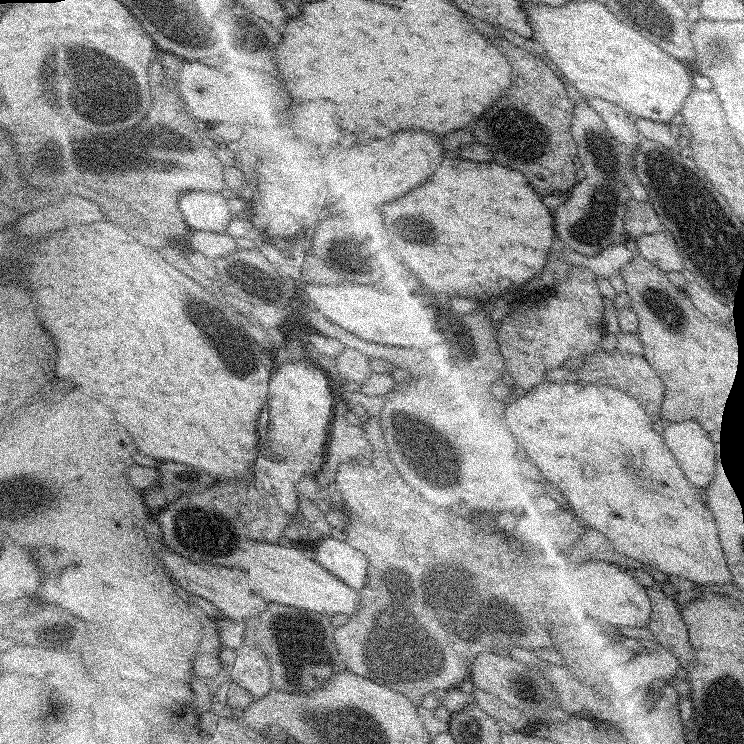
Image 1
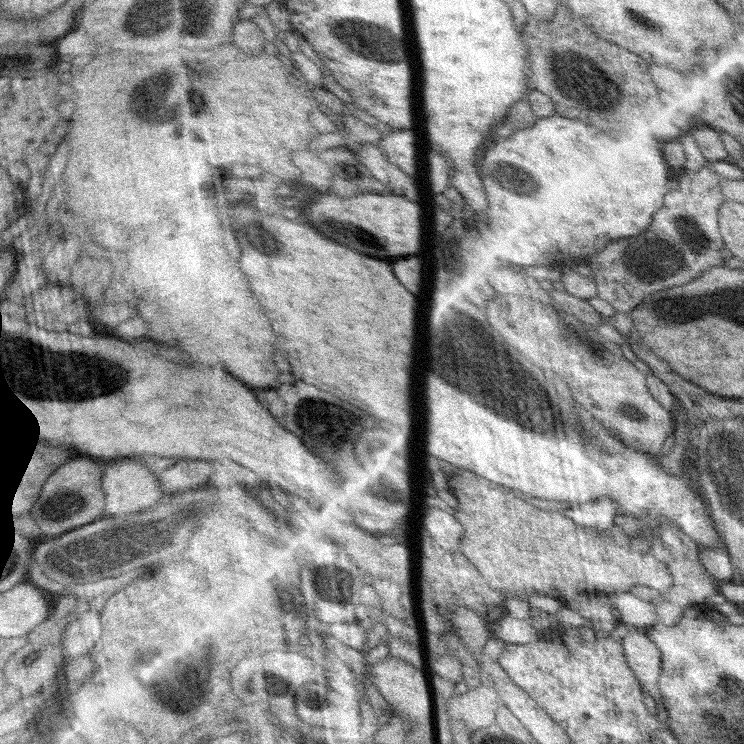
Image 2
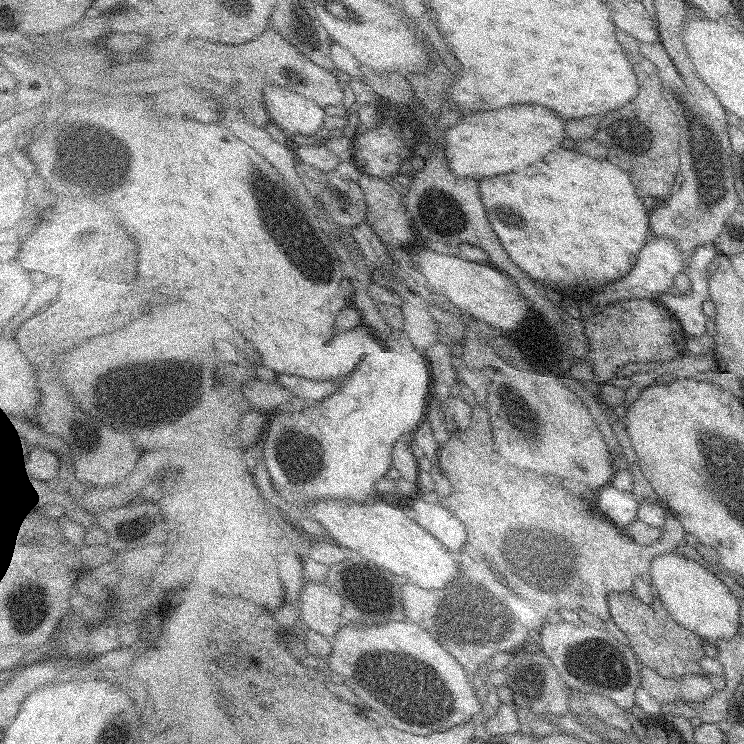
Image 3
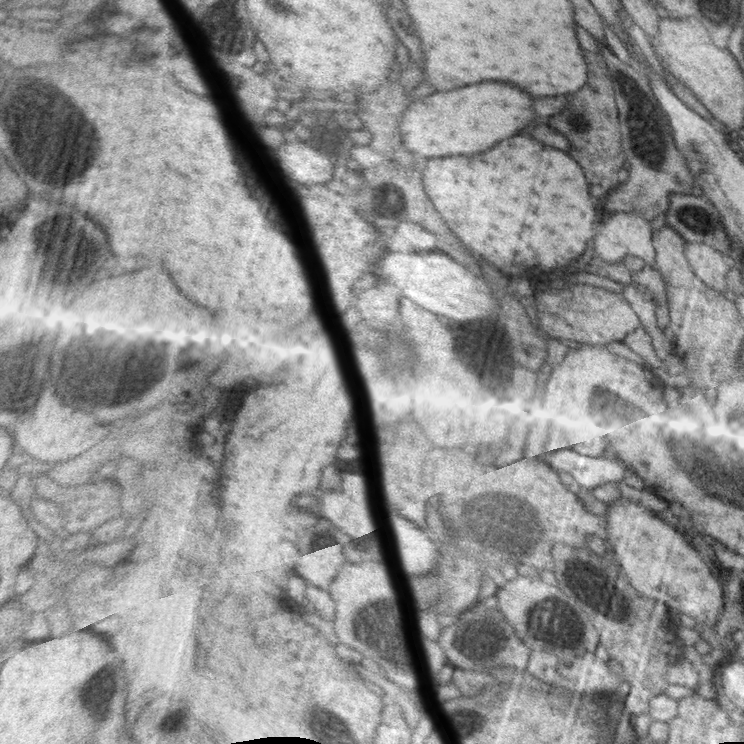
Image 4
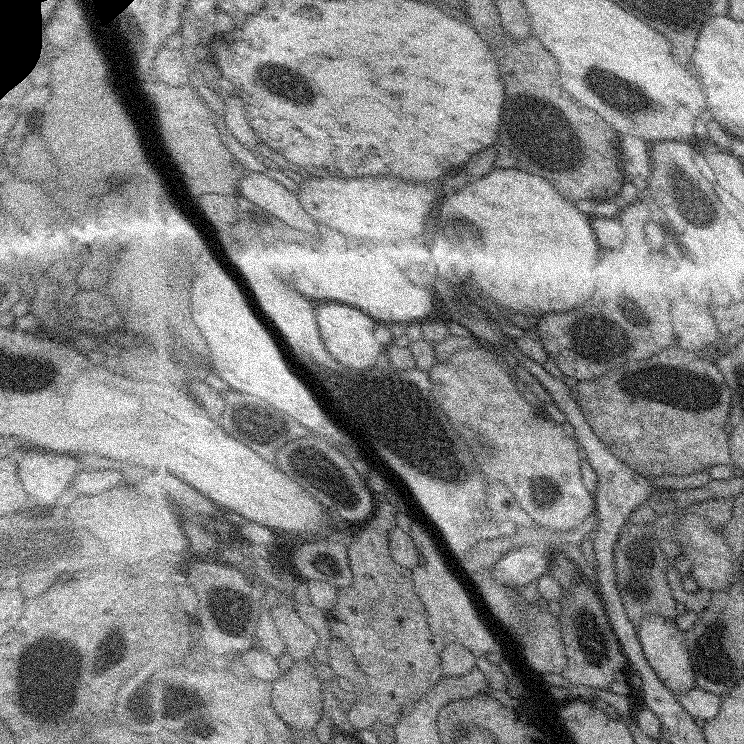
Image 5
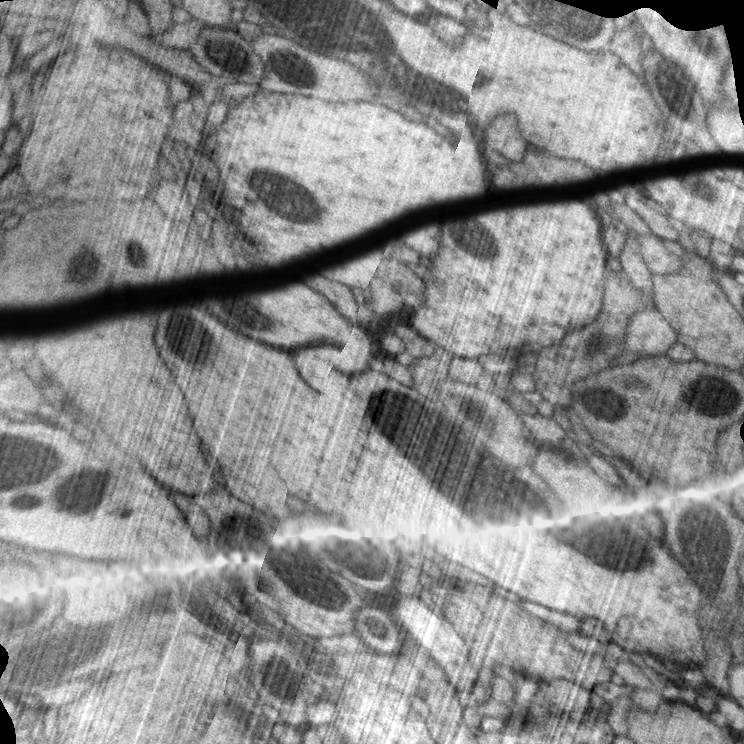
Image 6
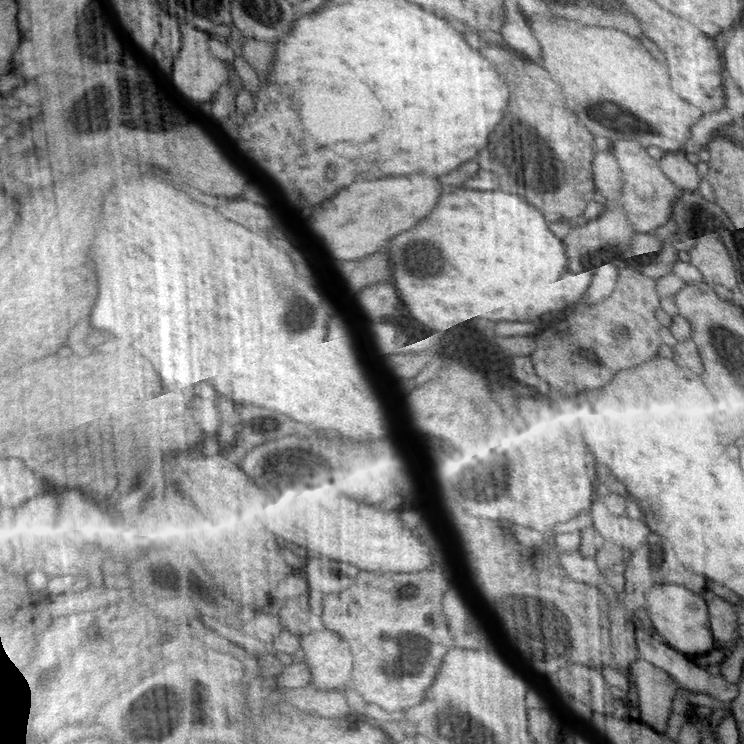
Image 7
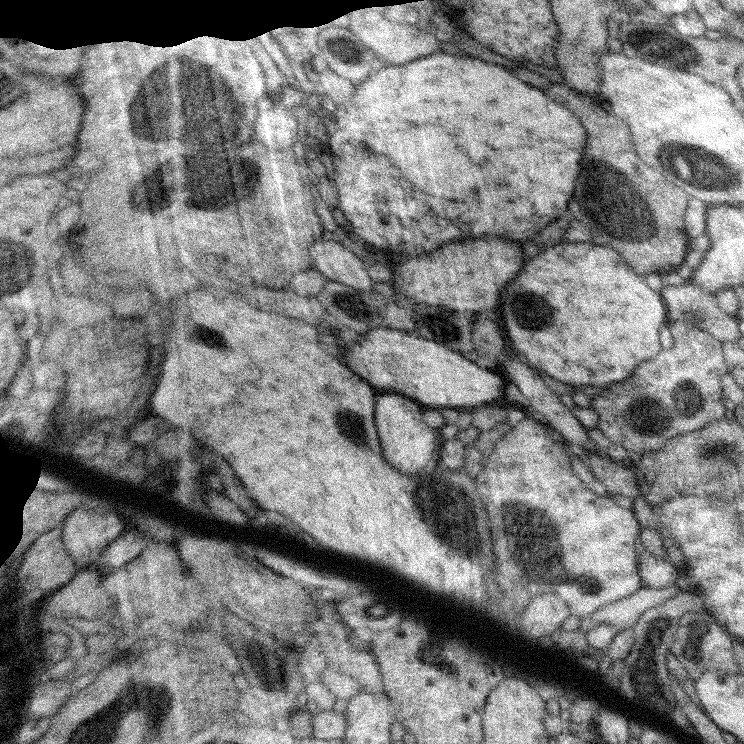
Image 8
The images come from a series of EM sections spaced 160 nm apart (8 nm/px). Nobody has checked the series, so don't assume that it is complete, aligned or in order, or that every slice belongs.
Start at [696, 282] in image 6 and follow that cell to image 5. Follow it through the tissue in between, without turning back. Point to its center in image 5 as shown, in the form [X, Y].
[697, 330]

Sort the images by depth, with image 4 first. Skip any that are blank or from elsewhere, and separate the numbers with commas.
4, 3, 1, 7, 8, 5, 2, 6

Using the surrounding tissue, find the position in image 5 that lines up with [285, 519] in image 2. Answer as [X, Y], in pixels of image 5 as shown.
[215, 526]

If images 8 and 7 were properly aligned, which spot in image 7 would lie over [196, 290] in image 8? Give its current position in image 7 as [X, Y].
[137, 208]

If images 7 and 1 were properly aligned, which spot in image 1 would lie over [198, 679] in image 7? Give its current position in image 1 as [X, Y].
[122, 737]

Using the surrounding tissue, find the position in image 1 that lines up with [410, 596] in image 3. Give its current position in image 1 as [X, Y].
[326, 635]

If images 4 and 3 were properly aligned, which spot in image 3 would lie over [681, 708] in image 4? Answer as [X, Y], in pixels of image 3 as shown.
[714, 738]

